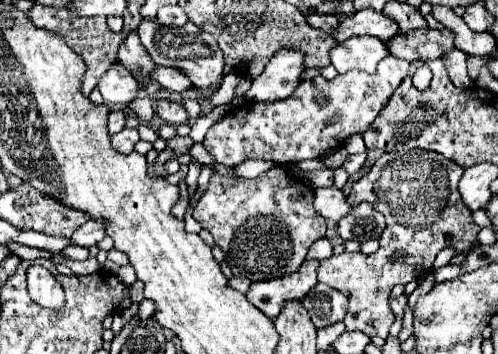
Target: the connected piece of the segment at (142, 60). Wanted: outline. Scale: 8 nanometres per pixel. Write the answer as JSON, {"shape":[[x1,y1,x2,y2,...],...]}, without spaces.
{"shape":[[131,32,125,38,125,42,119,46,117,58,125,68,129,68,133,72,141,72,145,76,149,76,149,72,155,68,153,62,149,62,149,54,145,54,145,50,141,50,141,42,135,32]]}

